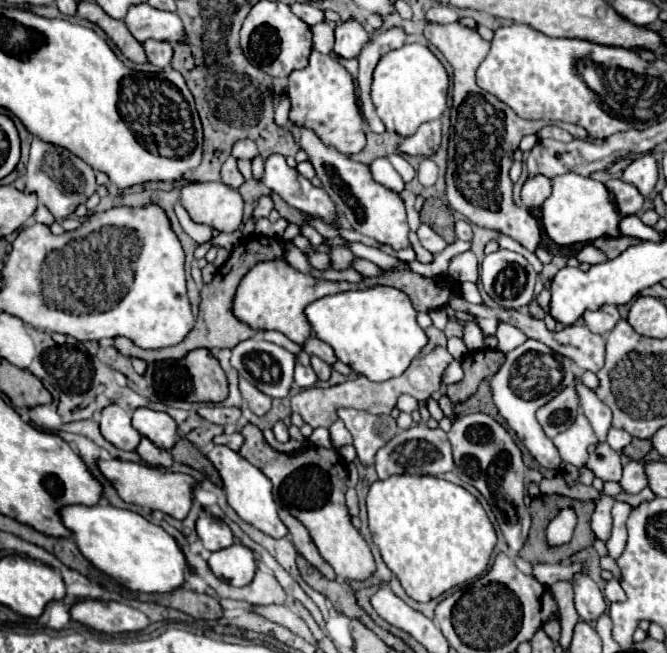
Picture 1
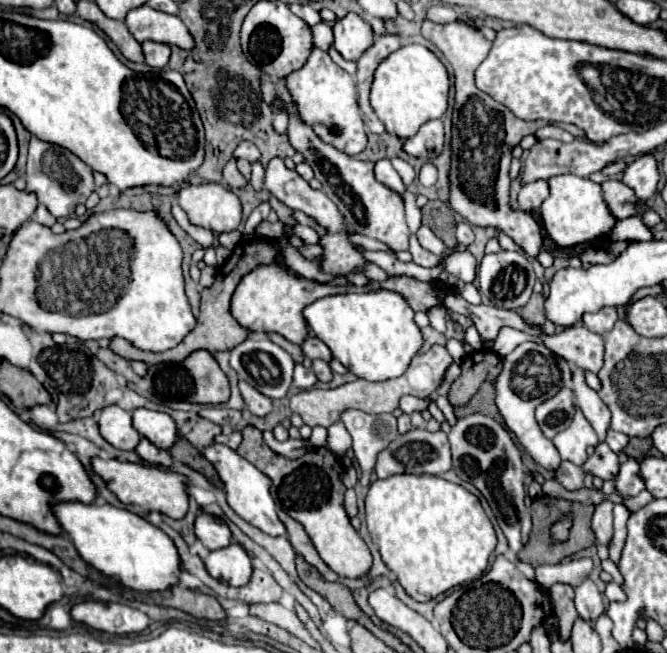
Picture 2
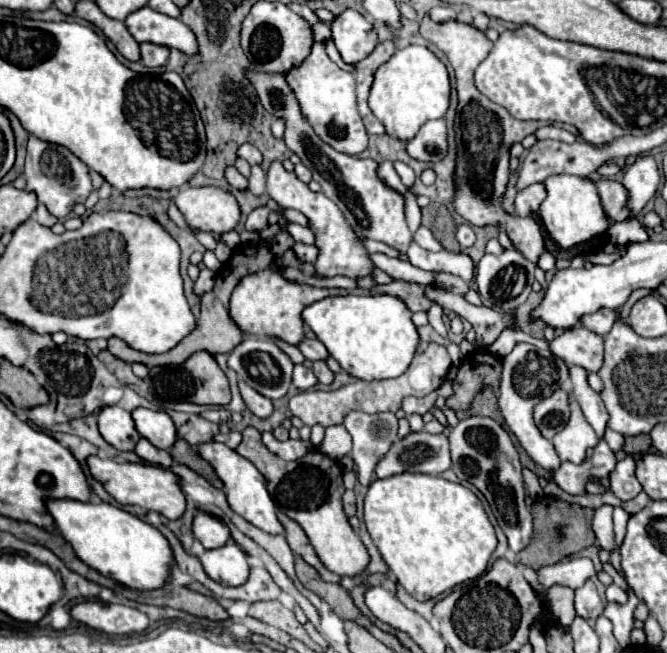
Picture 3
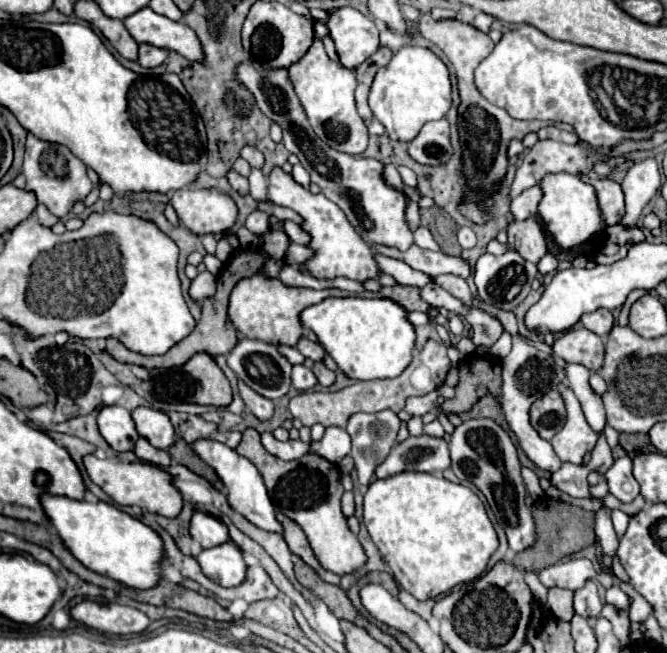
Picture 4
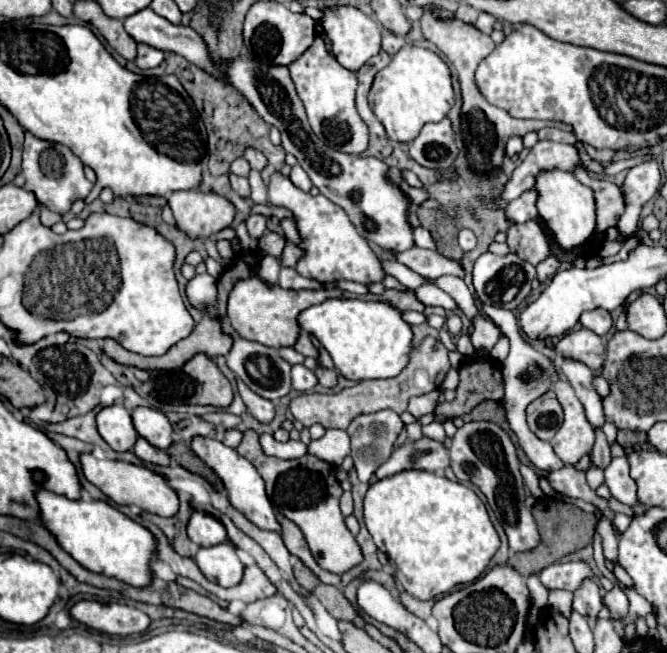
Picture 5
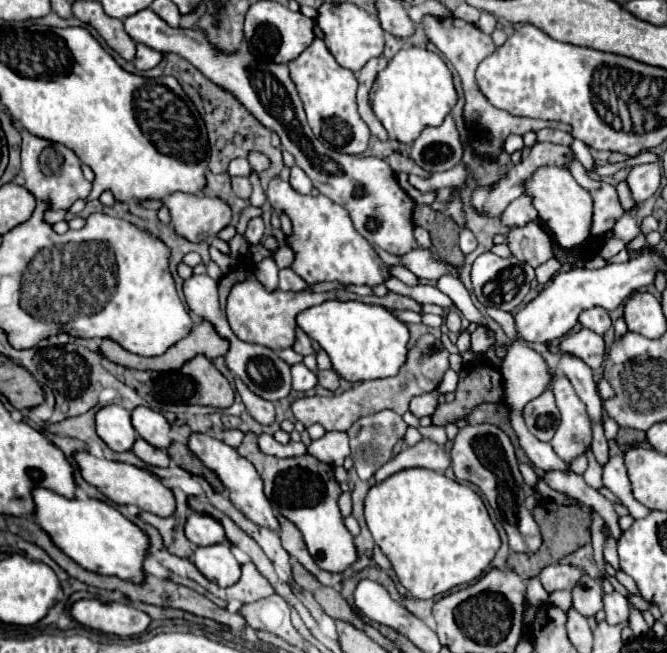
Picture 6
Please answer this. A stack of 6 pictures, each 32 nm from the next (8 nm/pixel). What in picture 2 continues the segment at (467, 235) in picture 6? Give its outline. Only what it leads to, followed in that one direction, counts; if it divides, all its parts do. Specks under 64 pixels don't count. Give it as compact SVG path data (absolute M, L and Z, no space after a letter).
M468 222L456 224L456 238L458 238L458 242L462 242L462 244L472 244L474 232L472 232L472 228L470 228Z

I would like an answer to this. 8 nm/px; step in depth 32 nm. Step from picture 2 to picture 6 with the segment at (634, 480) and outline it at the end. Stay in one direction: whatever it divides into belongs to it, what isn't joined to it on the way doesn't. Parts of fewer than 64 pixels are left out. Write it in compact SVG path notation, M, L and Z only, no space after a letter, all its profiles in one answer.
M610 456L608 464L604 466L604 476L602 476L604 486L630 510L632 518L644 518L648 514L648 508L642 506L634 494L632 494L632 482L628 478L628 470L624 464L624 458L620 456Z

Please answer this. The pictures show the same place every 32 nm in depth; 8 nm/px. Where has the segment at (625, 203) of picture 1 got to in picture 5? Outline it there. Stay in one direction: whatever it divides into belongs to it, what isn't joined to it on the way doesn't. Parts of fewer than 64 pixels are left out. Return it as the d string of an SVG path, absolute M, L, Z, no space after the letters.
M576 168L574 176L582 184L588 184L594 190L596 214L598 214L598 228L596 228L596 232L604 232L606 228L616 226L618 218L624 214L624 196L622 196L620 186L610 182L610 180L590 178L584 168Z

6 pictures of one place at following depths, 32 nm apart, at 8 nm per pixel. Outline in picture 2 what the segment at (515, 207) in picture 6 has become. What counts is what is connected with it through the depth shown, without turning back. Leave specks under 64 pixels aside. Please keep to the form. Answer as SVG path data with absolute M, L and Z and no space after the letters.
M534 180L534 182L524 184L518 194L520 208L526 212L534 212L542 206L542 202L548 198L548 194L550 194L548 180Z

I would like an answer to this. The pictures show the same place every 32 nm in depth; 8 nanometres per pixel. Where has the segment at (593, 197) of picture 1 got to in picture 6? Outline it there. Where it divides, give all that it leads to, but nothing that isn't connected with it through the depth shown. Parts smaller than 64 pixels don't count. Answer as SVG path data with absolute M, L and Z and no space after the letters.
M540 168L540 172L532 176L532 182L528 184L526 192L534 198L534 208L538 210L538 216L548 226L548 230L556 236L562 248L574 248L588 238L592 230L594 202L590 192L582 188L566 168Z

